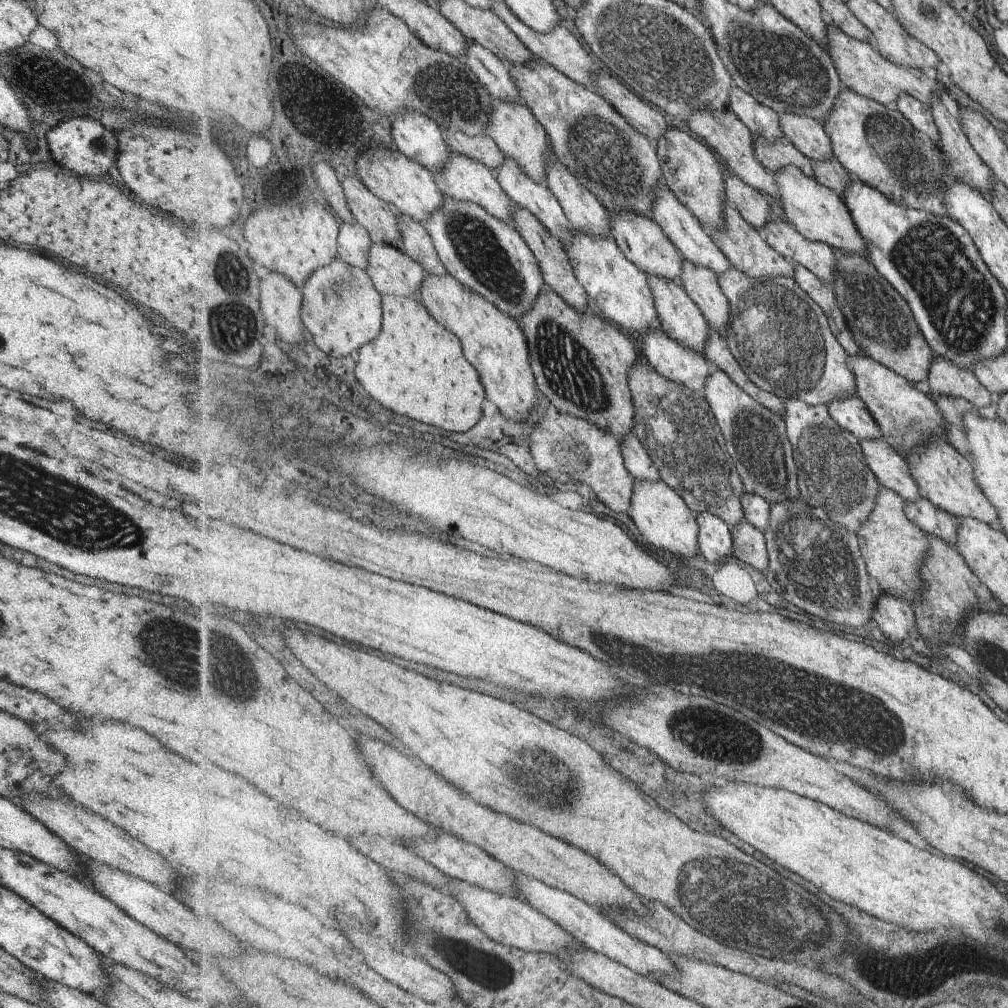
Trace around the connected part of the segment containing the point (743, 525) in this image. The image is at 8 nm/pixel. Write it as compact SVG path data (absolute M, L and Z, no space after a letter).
M746 520L739 522L731 530L734 541L733 556L755 570L767 574L771 560L764 532Z

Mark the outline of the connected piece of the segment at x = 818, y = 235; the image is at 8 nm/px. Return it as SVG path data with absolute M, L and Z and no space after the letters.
M783 166L776 174L779 182L778 204L795 229L808 240L830 244L834 250L868 255L867 240L860 234L858 225L843 197L809 178L797 166Z

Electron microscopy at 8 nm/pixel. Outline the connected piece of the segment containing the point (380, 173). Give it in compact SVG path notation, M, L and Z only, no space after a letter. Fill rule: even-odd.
M381 143L376 147L367 148L359 156L357 172L373 194L423 224L434 210L441 209L444 205L445 196L435 178L435 172L405 156L395 144L389 146Z

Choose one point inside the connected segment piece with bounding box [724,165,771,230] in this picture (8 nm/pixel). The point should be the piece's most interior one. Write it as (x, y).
(749, 201)

